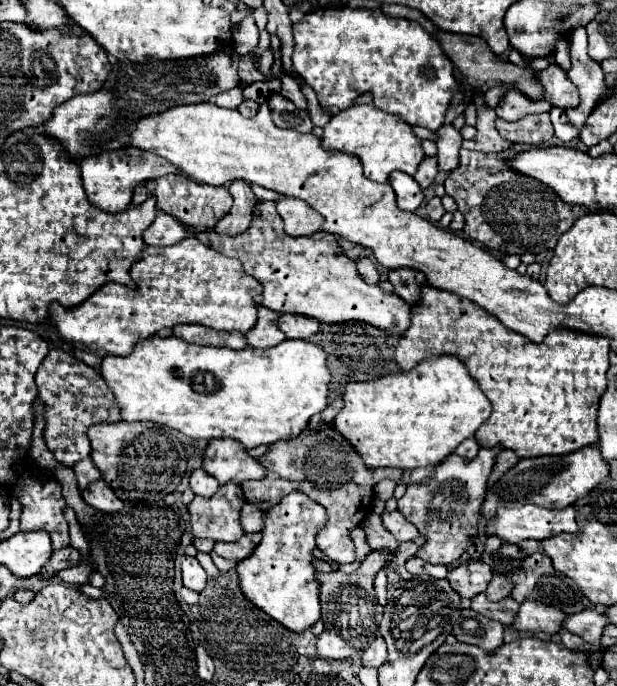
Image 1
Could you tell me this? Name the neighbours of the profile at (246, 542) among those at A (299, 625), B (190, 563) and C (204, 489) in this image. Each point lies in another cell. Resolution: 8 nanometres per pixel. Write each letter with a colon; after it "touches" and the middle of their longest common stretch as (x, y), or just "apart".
A: touches (253, 550)
B: apart
C: apart

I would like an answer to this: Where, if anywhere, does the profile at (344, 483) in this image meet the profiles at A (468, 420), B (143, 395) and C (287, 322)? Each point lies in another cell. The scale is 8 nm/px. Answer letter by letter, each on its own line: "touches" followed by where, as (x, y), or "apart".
A: touches (359, 454)
B: touches (289, 438)
C: apart

